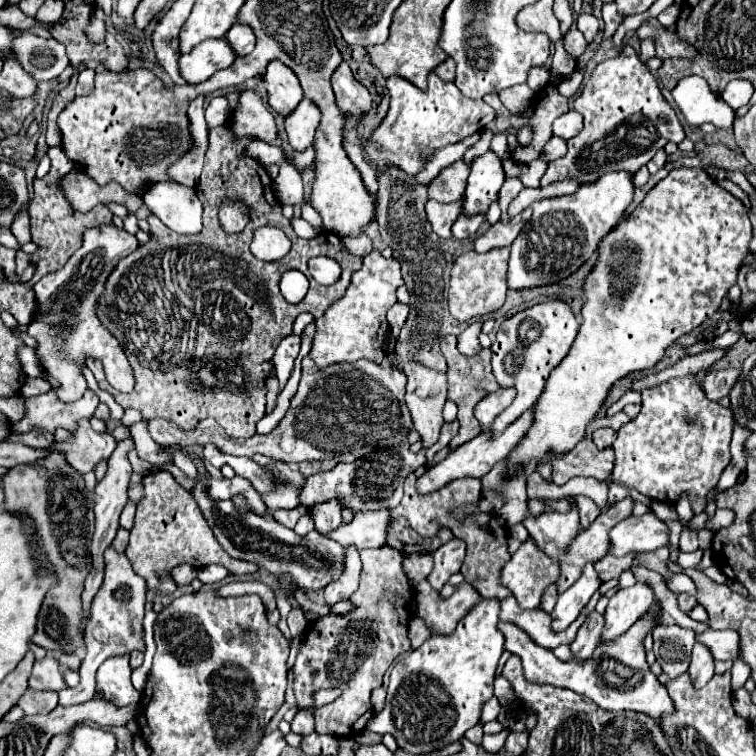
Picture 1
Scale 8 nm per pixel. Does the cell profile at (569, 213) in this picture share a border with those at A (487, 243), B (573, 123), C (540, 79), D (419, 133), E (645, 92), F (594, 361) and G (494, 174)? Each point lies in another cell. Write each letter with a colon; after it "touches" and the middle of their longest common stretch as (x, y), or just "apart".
A: touches (517, 234)
B: apart
C: apart
D: apart
E: touches (604, 175)
F: touches (605, 235)
G: apart

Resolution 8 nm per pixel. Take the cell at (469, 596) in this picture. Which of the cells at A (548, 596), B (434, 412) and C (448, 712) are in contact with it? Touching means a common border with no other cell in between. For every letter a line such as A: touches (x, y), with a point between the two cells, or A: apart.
A: apart
B: apart
C: touches (457, 622)

